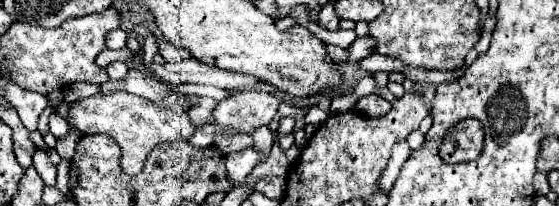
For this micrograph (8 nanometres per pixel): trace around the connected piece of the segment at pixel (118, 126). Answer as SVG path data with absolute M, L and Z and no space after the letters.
M125 91L113 95L93 95L75 101L71 105L69 119L79 129L81 135L105 133L113 137L123 151L123 171L129 175L135 175L139 173L139 169L143 169L143 161L153 151L155 145L165 141L187 141L195 131L195 125L189 121L187 115L179 115L177 111L159 107L149 99Z

